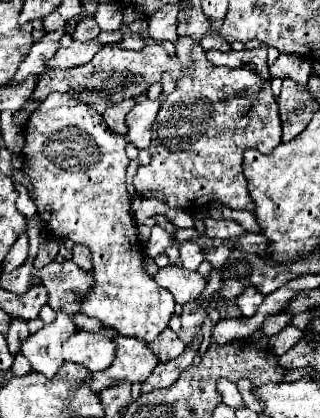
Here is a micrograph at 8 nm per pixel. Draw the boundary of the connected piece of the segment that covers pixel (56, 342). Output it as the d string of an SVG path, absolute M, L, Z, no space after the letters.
M58 312L52 324L46 324L42 330L38 330L36 334L28 336L28 340L22 342L20 354L26 356L26 360L32 366L32 372L52 378L64 364L60 346L74 332L76 326L72 322L72 316L66 316L66 312Z

